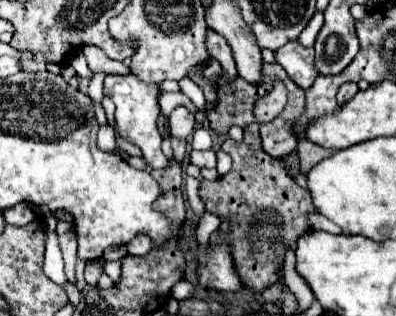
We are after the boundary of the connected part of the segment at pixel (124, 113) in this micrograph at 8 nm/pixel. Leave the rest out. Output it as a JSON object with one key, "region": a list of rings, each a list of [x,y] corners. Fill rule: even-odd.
{"region":[[[128,74],[128,76],[106,76],[104,80],[104,96],[108,96],[114,106],[116,106],[116,124],[118,124],[118,130],[120,134],[136,144],[146,162],[154,168],[154,170],[162,170],[168,166],[168,158],[164,156],[162,148],[160,148],[160,142],[162,142],[162,136],[156,128],[156,120],[158,120],[158,114],[160,114],[160,106],[158,106],[158,86],[156,84],[144,84],[140,82],[134,74]]]}

